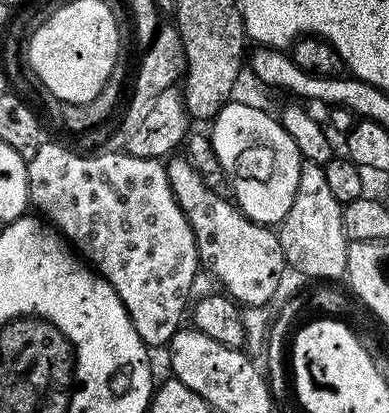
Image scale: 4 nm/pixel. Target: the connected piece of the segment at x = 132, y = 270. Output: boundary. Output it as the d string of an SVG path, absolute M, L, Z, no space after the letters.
M45 141L42 142L41 147L31 157L28 164L27 181L29 182L30 204L32 204L34 208L38 207L38 209L42 211L40 214L44 216L46 220L51 221L52 226L76 248L80 258L84 260L86 264L92 265L97 274L111 284L117 296L123 301L123 305L127 309L127 313L135 325L136 332L140 339L144 341L145 345L151 349L156 349L156 347L159 346L161 346L161 348L166 346L170 340L173 339L176 331L182 326L183 320L181 320L181 318L183 318L184 315L186 318L187 308L191 303L191 299L188 299L189 290L192 289L193 282L197 279L199 260L197 257L195 233L191 229L191 225L187 221L183 209L179 209L179 201L175 201L175 197L171 193L171 185L167 181L167 173L165 172L162 160L131 157L124 153L118 153L118 155L76 155L75 152L68 151L67 148L60 147L57 143Z

